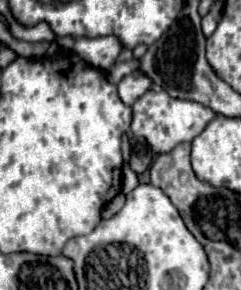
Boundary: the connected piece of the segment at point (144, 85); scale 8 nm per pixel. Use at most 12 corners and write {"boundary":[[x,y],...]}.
{"boundary":[[132,72],[118,82],[118,96],[132,106],[152,80]]}

